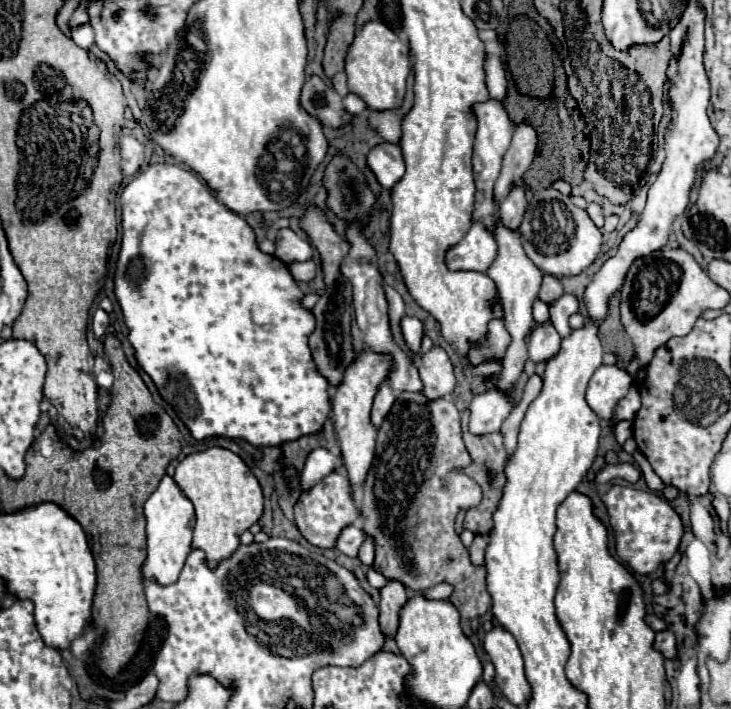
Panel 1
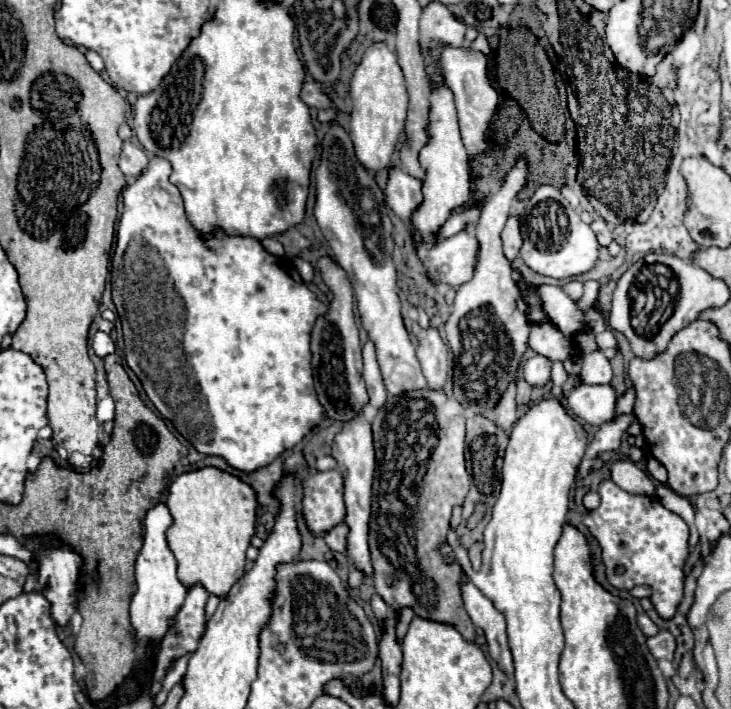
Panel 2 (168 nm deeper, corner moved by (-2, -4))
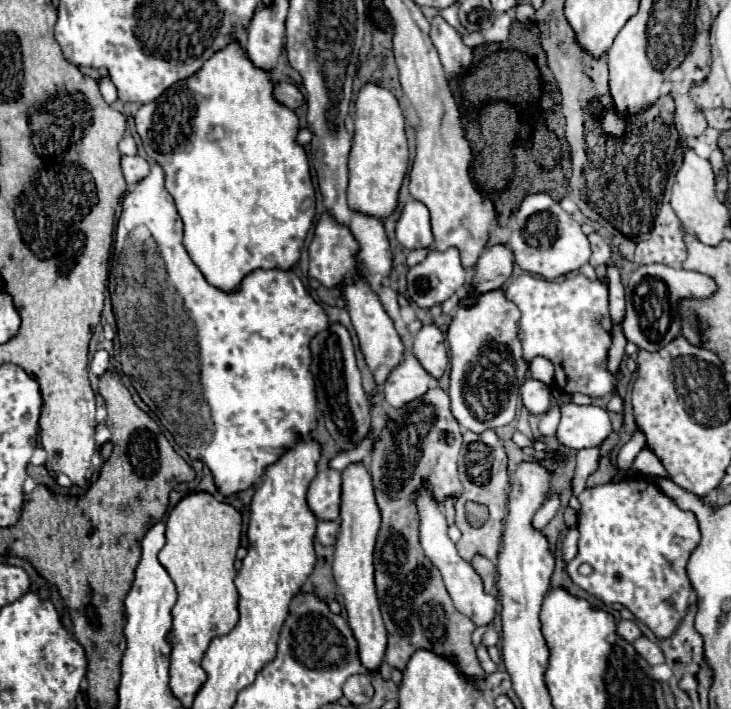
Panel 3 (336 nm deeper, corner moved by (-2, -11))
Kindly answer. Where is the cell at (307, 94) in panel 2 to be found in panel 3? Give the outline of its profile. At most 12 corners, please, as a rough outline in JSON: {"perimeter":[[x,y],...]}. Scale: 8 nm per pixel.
{"perimeter":[[286,81],[276,85],[274,95],[280,103],[298,109],[304,95]]}

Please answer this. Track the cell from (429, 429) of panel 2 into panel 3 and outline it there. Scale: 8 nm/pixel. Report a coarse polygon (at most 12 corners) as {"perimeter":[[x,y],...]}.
{"perimeter":[[432,387],[370,453],[382,513],[374,567],[386,661],[416,649],[484,681],[418,539],[416,495],[462,495],[462,433]]}

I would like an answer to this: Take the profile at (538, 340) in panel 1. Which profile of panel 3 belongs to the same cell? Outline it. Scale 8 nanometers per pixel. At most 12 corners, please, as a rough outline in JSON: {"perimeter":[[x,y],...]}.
{"perimeter":[[528,377],[520,387],[530,413],[550,407],[550,387]]}

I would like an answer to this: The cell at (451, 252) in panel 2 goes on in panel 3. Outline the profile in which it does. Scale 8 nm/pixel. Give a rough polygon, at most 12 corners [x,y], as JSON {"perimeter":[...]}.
{"perimeter":[[456,247],[410,267],[410,301],[426,309],[468,283]]}

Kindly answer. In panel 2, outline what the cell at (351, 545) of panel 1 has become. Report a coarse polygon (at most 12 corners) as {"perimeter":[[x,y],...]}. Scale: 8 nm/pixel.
{"perimeter":[[340,522],[324,532],[330,550],[344,552],[348,526]]}

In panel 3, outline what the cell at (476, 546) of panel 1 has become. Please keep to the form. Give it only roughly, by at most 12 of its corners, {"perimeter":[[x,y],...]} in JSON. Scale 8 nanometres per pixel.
{"perimeter":[[476,555],[474,571],[484,581],[484,591],[494,593],[494,563]]}

